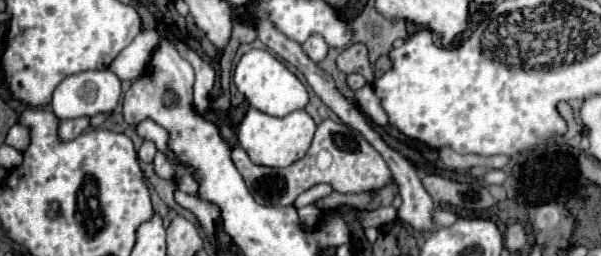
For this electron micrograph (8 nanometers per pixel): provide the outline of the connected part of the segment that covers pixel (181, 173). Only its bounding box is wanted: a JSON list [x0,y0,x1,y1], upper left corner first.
[176,163,198,195]

